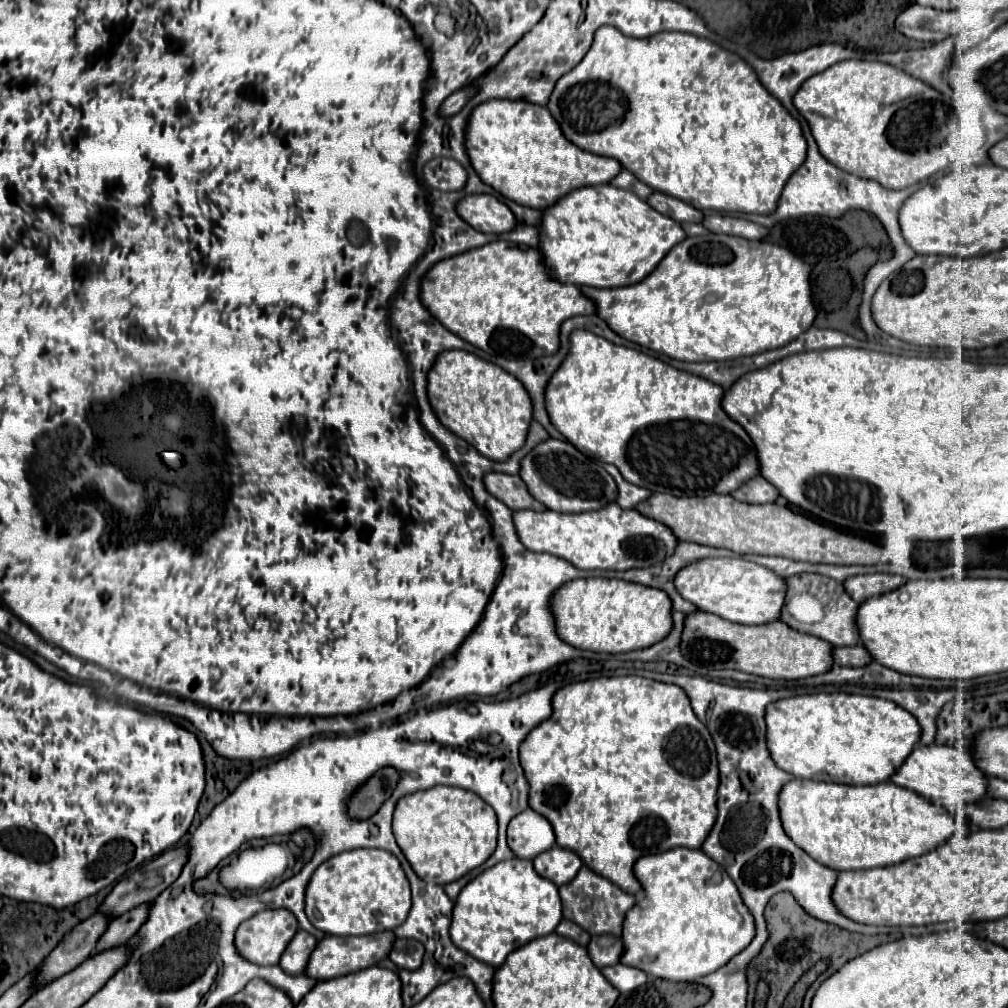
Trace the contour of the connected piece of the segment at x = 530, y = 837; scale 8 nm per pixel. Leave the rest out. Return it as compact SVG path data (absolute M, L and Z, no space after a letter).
M525 809L507 829L507 843L521 859L533 859L555 845L555 833L549 821L533 809Z

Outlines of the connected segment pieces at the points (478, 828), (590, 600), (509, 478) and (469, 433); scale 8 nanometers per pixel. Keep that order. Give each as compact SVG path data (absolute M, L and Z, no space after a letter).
M439 785L407 795L397 803L393 833L413 871L423 881L447 885L491 857L497 847L497 817L495 811L475 793Z
M575 579L553 595L557 633L577 649L627 653L651 647L673 631L671 599L665 591L621 579Z
M489 473L483 479L485 487L493 497L503 501L509 509L521 511L521 509L533 509L533 511L545 511L547 507L539 503L525 487L519 475L505 475L505 473Z
M445 351L429 375L429 399L439 421L493 461L509 459L527 441L533 401L523 383L499 365L467 351Z

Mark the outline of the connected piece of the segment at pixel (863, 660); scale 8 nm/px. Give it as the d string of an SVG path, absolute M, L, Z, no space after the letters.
M861 645L835 647L833 659L835 659L835 665L845 665L845 667L865 667L865 665L873 663L871 653L867 653L867 649L861 649Z

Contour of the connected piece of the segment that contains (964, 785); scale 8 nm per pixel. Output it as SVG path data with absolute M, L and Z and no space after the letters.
M919 745L913 753L905 759L901 769L893 775L893 783L907 787L911 791L921 793L931 803L949 807L949 805L971 805L987 797L987 777L973 761L971 751L963 751L959 747L949 745Z

